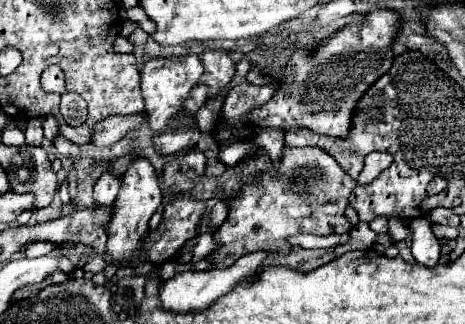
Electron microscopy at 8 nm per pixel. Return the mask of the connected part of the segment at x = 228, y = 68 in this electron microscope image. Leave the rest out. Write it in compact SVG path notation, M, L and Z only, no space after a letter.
M221 48L199 52L199 58L203 62L205 72L197 84L205 84L211 90L211 94L207 94L207 98L215 98L233 80L233 74L235 74L233 60L231 60L229 52L221 50Z

